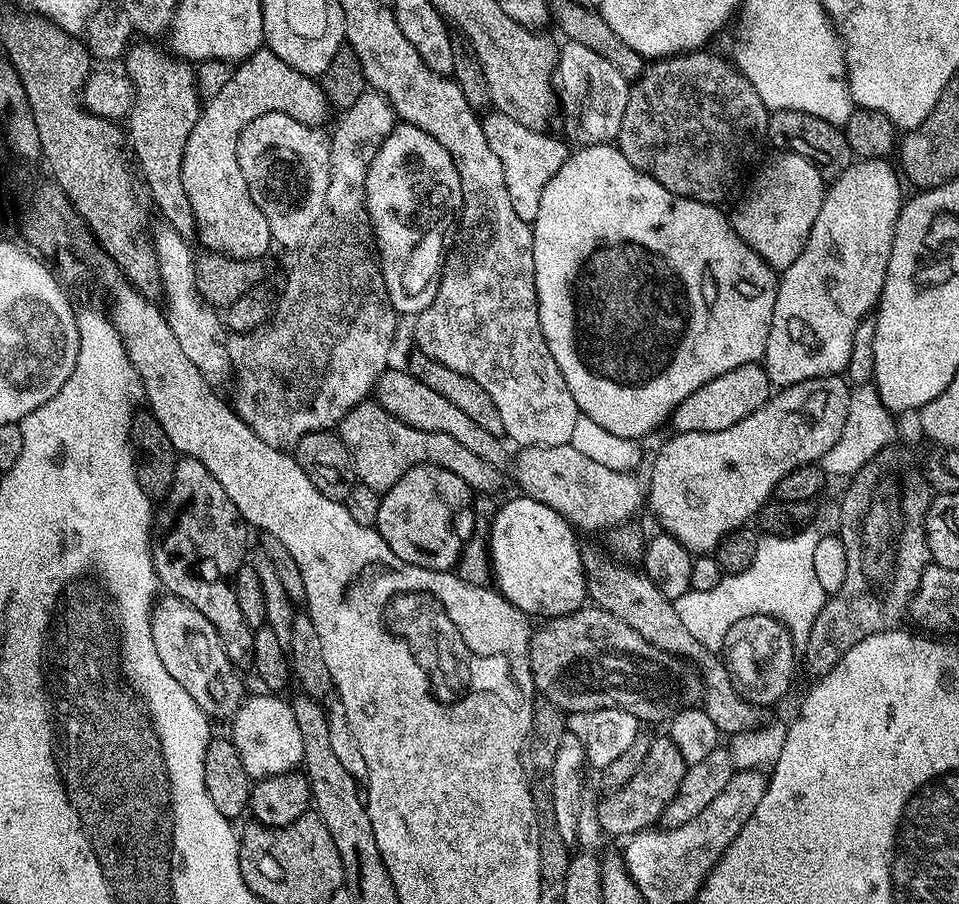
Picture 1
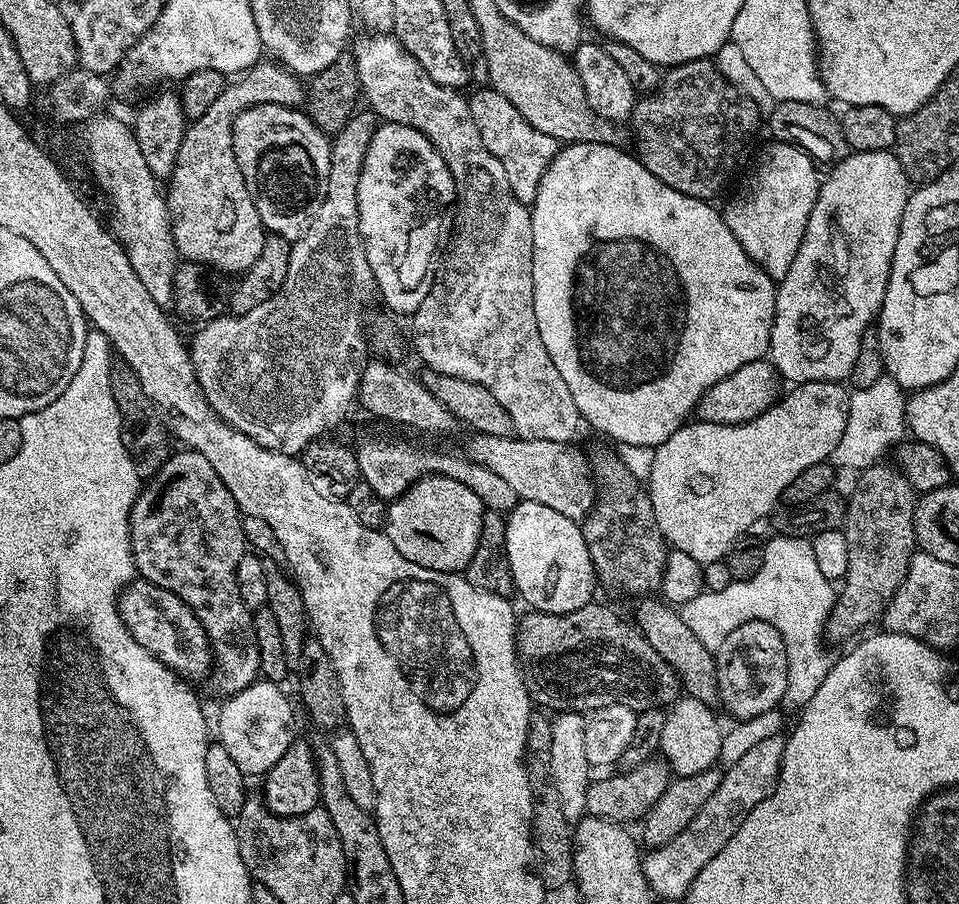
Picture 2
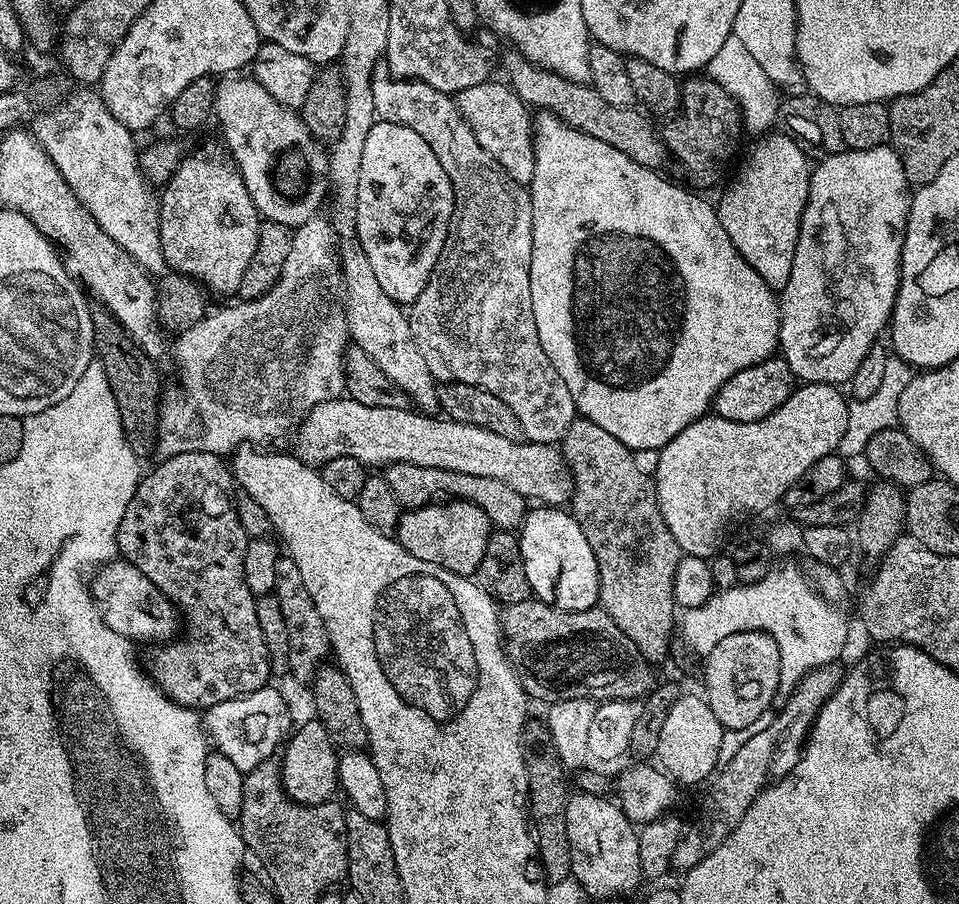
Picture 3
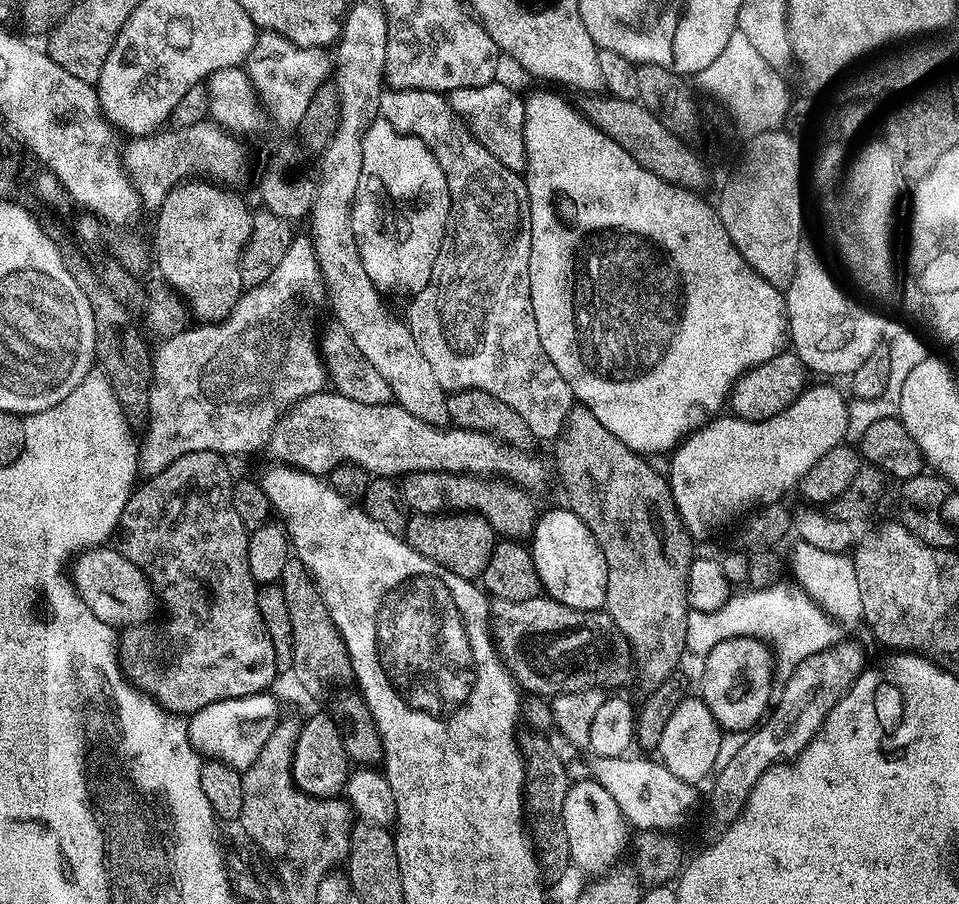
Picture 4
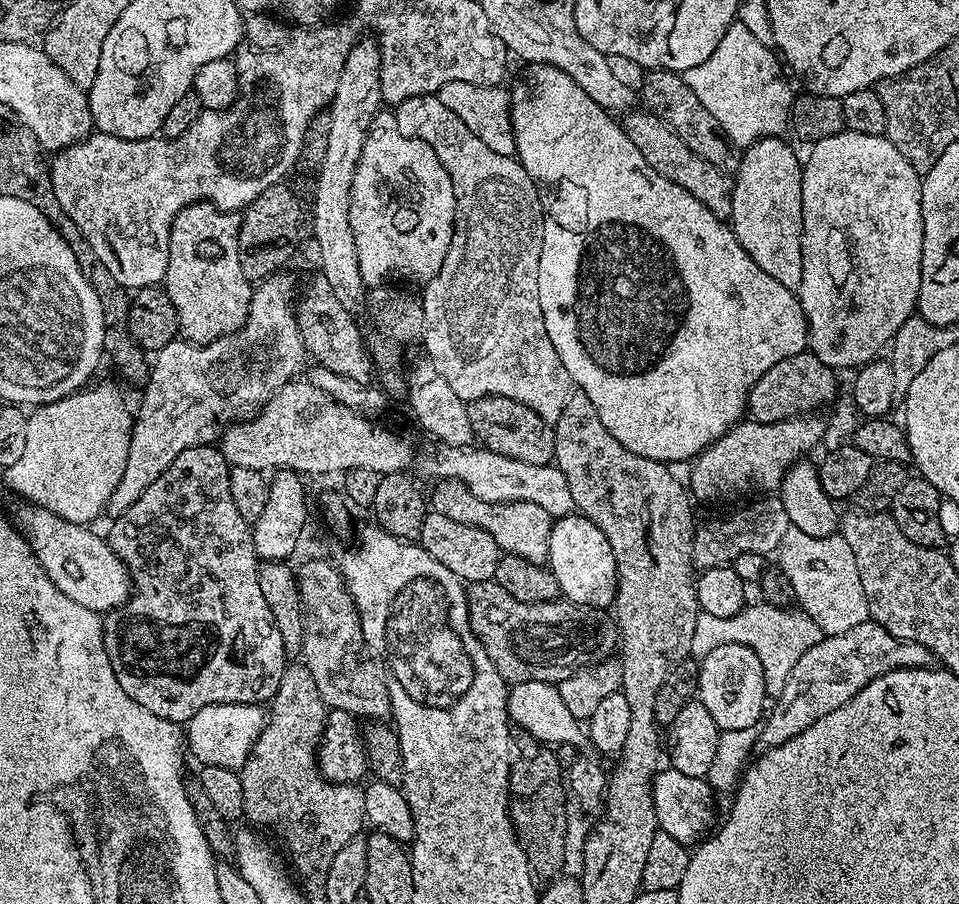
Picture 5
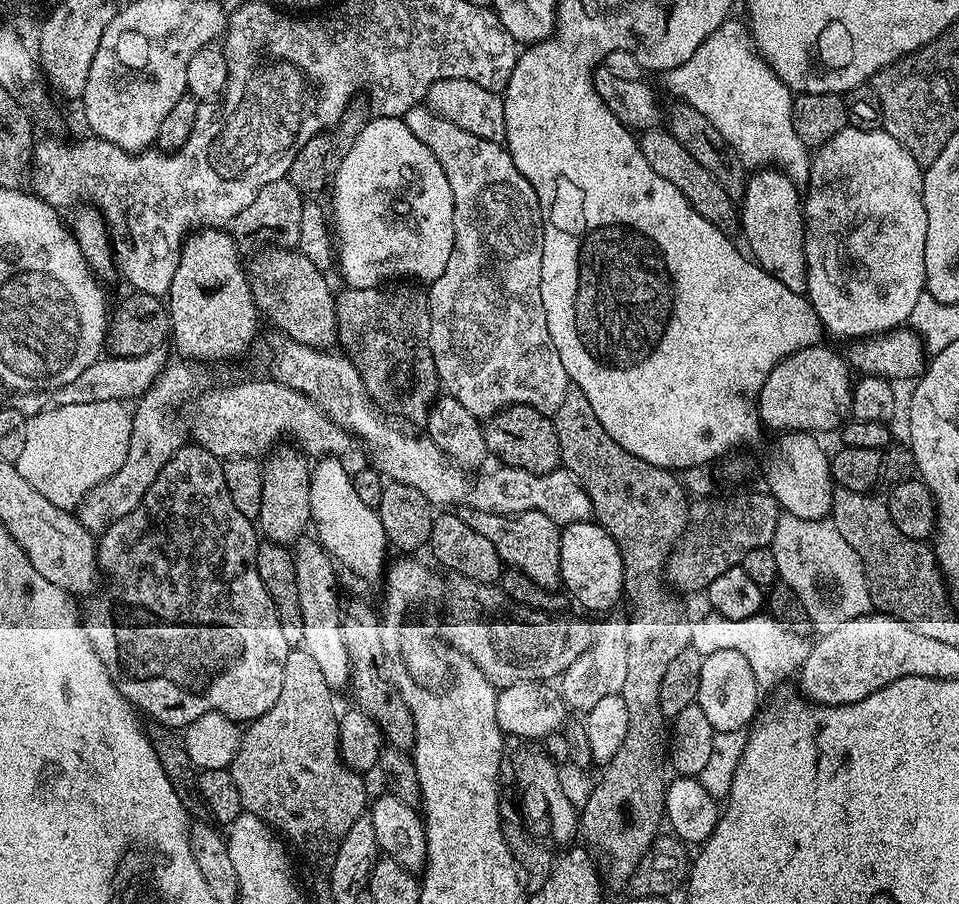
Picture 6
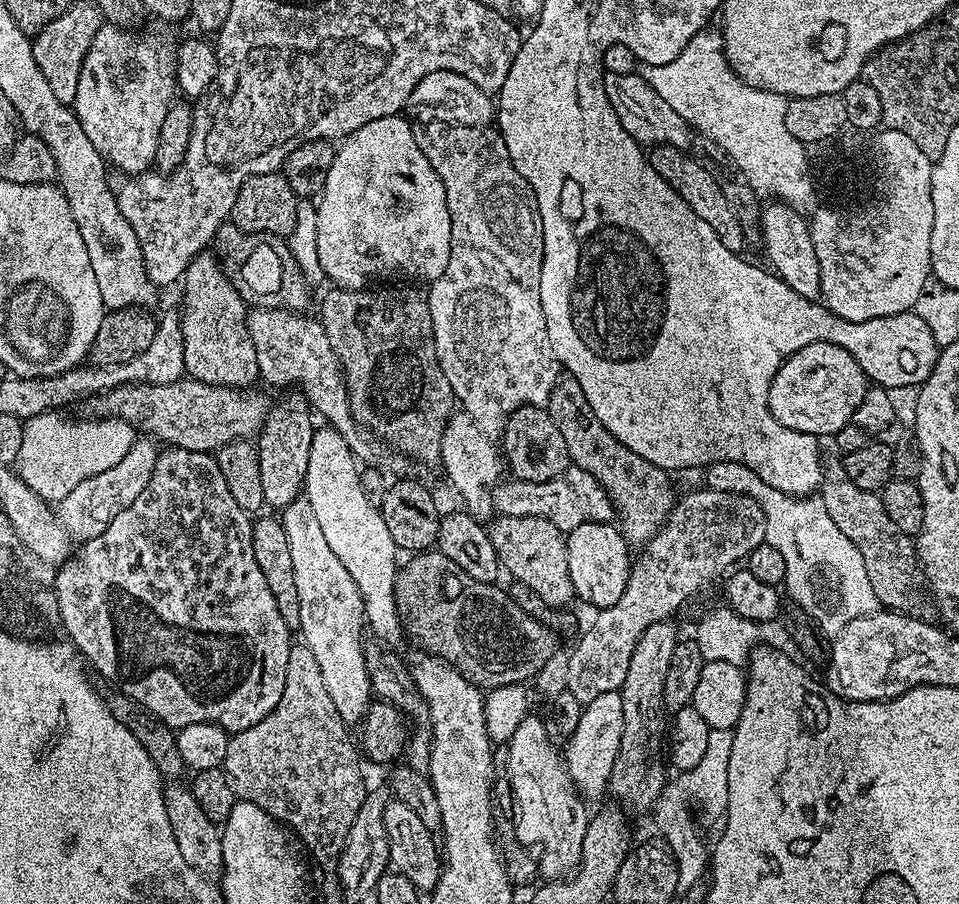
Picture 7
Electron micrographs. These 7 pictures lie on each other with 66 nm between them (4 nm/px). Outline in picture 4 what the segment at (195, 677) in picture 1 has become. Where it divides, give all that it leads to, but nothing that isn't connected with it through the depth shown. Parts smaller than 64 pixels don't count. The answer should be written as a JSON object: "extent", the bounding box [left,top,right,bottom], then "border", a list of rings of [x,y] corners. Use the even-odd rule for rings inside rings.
{"extent":[70,546,154,626],"border":[[[91,546],[85,547],[79,553],[76,565],[70,568],[70,581],[76,589],[76,595],[86,606],[90,606],[93,614],[103,624],[113,626],[131,626],[142,624],[149,619],[154,605],[154,593],[148,584],[148,579],[115,547]]]}

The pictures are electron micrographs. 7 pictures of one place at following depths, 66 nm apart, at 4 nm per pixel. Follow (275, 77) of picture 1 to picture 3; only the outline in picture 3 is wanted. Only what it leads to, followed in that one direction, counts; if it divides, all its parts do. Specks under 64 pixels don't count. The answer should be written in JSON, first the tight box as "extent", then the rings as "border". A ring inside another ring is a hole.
{"extent":[159,156,262,296],"border":[[[212,156],[188,157],[176,169],[159,193],[160,241],[165,265],[197,285],[205,284],[220,296],[239,293],[240,283],[250,266],[257,246],[262,217],[246,190],[244,180],[231,163],[223,164]]]}

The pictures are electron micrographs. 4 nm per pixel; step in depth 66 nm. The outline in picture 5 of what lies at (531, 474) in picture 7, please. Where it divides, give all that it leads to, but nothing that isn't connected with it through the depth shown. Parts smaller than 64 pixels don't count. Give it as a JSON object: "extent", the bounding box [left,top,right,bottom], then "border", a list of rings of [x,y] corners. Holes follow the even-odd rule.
{"extent":[468,396,556,466],"border":[[[483,396],[468,404],[468,417],[473,437],[489,452],[502,454],[506,458],[518,458],[530,466],[551,464],[556,459],[554,446],[556,433],[553,425],[539,416],[537,409],[514,398]]]}

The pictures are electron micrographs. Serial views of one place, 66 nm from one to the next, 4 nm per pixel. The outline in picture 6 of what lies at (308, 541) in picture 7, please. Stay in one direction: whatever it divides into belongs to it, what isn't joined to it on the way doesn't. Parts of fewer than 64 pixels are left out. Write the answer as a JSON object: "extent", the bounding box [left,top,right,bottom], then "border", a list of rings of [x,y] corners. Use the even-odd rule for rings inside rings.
{"extent":[294,543,353,690],"border":[[[301,543],[294,552],[298,574],[298,598],[302,602],[303,647],[307,648],[314,662],[318,662],[326,682],[331,684],[333,689],[340,690],[343,684],[345,687],[351,681],[353,674],[341,627],[342,601],[336,597],[335,592],[337,569],[334,567],[332,557],[320,547],[319,543],[311,543]]]}

